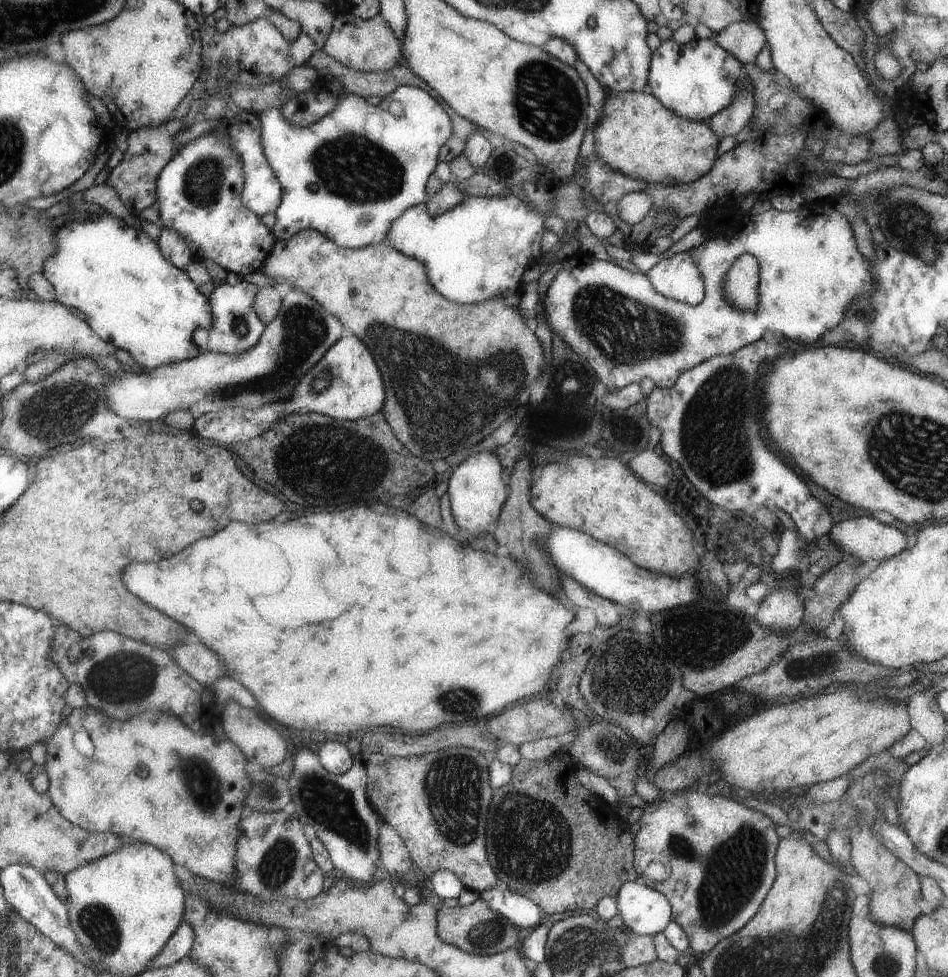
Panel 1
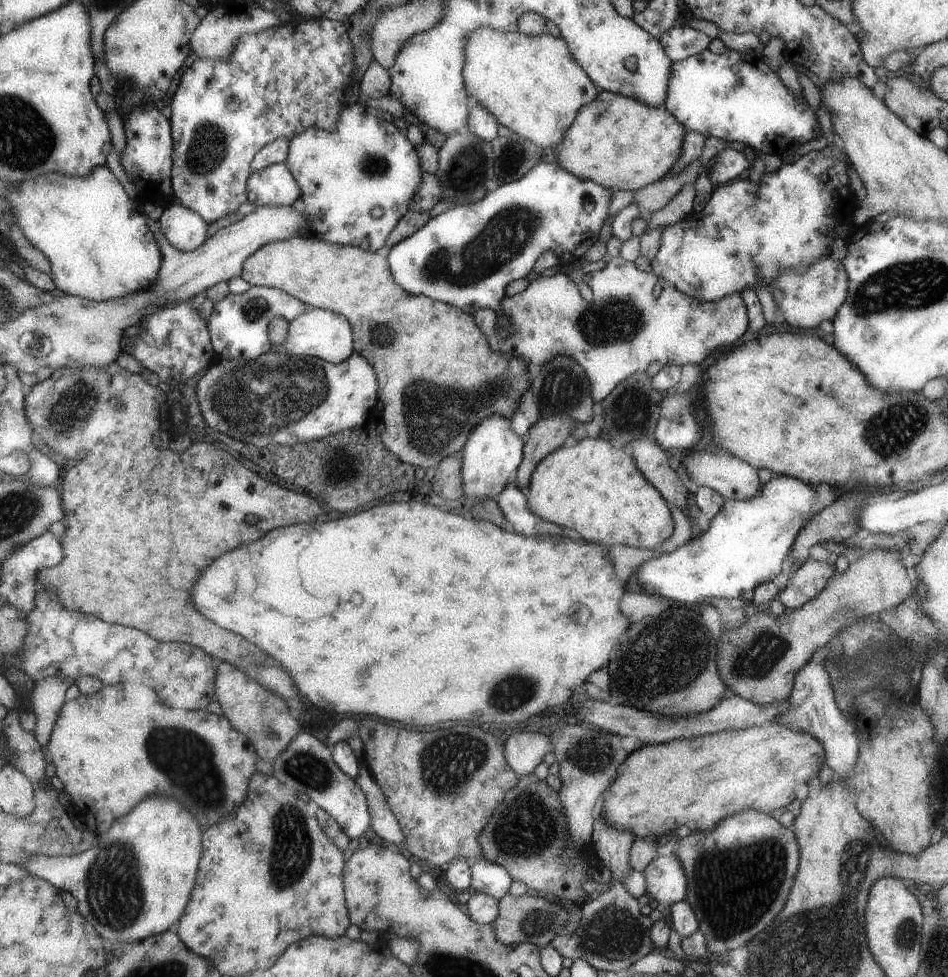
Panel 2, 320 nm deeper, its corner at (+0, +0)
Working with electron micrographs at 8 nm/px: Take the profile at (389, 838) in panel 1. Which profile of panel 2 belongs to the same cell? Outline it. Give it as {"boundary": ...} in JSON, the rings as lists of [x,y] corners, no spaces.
{"boundary":[[[361,763],[358,768],[359,772],[354,782],[365,796],[371,820],[370,826],[373,832],[381,840],[392,846],[395,844],[402,848],[405,836],[403,836],[403,832],[401,832],[394,814],[388,808],[386,798],[370,776],[367,768]]]}

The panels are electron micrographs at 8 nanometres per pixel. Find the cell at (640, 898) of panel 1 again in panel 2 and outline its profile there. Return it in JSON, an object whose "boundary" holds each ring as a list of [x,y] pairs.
{"boundary":[[[673,854],[656,857],[642,873],[645,893],[652,906],[666,911],[671,905],[685,899],[688,884],[680,860]]]}

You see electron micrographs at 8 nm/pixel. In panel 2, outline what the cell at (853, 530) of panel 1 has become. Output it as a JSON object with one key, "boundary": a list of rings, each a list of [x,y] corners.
{"boundary":[[[693,451],[685,456],[682,464],[687,471],[689,479],[700,487],[713,490],[723,501],[749,500],[759,494],[761,485],[757,478],[757,470],[726,452],[720,451],[720,453],[711,454],[711,452]]]}

